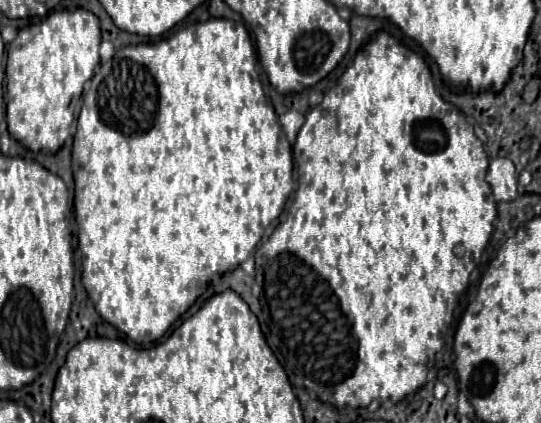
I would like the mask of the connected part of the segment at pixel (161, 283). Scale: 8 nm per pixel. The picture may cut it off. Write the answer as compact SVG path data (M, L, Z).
M210 18L208 22L200 22L200 24L194 24L194 26L188 26L188 28L180 28L180 30L176 30L176 32L174 32L170 38L166 38L166 40L158 40L158 42L152 42L152 44L124 46L124 48L116 50L116 54L114 54L108 62L104 62L104 64L100 64L100 66L96 68L92 80L90 80L88 86L86 86L84 104L82 104L82 110L80 110L78 120L76 120L76 134L74 134L74 148L72 148L71 159L74 182L76 182L76 190L74 190L74 216L76 216L76 224L78 224L78 248L80 252L82 252L82 282L84 282L84 288L86 288L88 296L92 298L92 302L94 302L98 314L100 314L106 322L114 324L118 330L122 330L124 334L128 334L128 336L130 336L134 342L138 342L138 344L152 344L152 342L156 342L158 338L162 338L164 332L166 332L166 330L194 304L194 300L206 290L208 280L210 280L214 274L224 274L228 268L242 264L242 262L250 256L250 252L256 248L256 244L260 242L260 238L262 238L264 230L270 226L270 222L272 222L274 218L278 218L280 210L282 210L284 204L286 204L288 194L290 194L292 188L294 188L294 182L292 182L292 148L290 148L290 144L288 144L288 146L284 144L284 148L280 146L284 134L282 134L282 128L280 128L280 124L278 124L278 116L276 116L272 104L270 104L270 102L266 100L266 96L264 96L264 90L262 90L262 84L260 84L260 80L258 80L256 67L257 55L250 34L248 30L246 30L246 26L244 26L242 22L234 22L234 20L226 20L226 18Z

